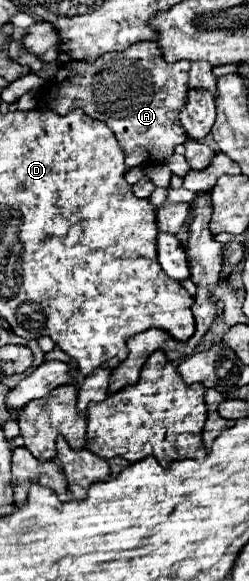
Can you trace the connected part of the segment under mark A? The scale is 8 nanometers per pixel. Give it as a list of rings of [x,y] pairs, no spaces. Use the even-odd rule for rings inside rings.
[[[137,42],[129,48],[129,54],[131,70],[137,70],[137,78],[97,80],[97,64],[71,60],[53,80],[49,80],[49,84],[45,82],[41,90],[43,104],[37,104],[39,110],[53,110],[61,116],[73,108],[81,108],[87,116],[105,122],[125,152],[127,170],[135,166],[151,166],[155,162],[165,164],[173,156],[175,146],[187,140],[183,126],[179,124],[179,112],[187,100],[187,78],[191,68],[185,60],[177,64],[165,62],[159,56],[155,42]]]

